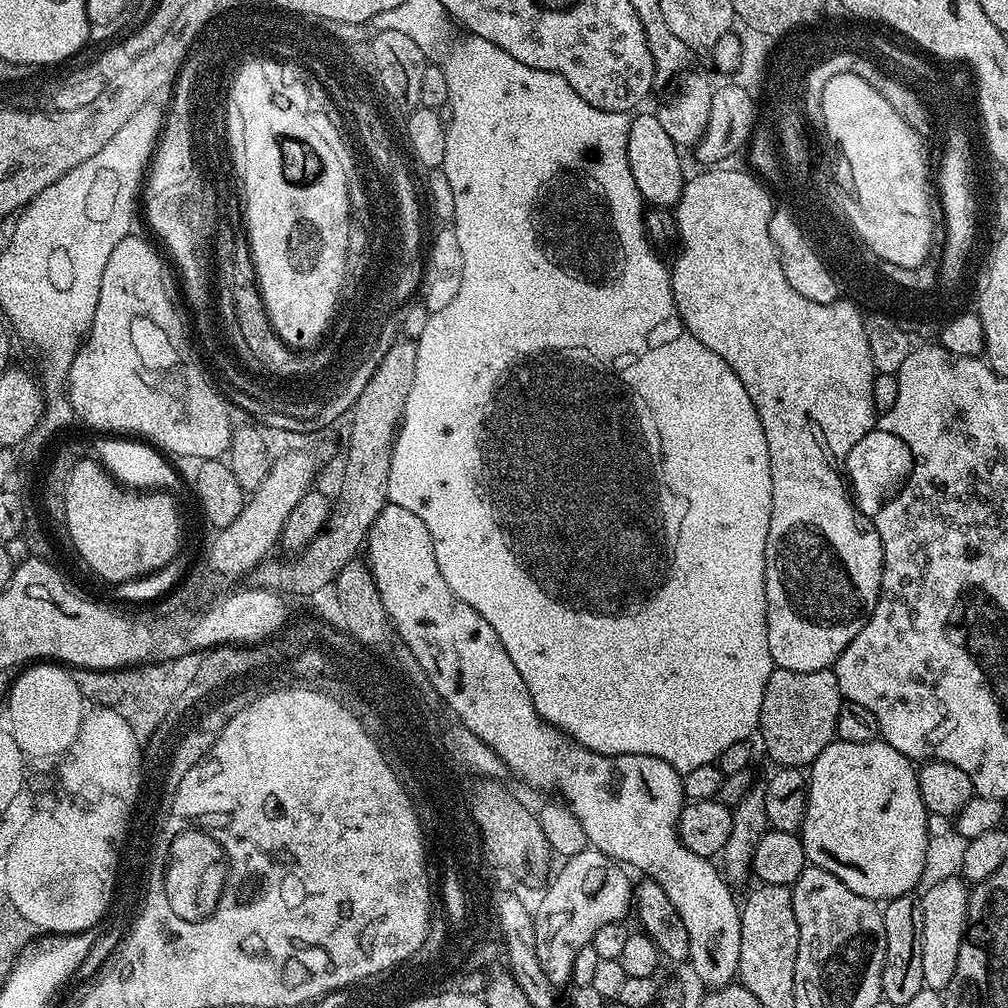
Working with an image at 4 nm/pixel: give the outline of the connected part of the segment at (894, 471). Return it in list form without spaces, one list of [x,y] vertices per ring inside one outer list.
[[[881,428],[868,431],[854,446],[847,449],[845,456],[844,472],[853,501],[864,516],[875,518],[912,472],[912,451],[906,442]]]

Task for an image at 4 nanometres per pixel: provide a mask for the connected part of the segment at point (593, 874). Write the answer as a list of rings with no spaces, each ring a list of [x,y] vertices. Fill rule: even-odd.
[[[590,846],[582,854],[567,857],[561,864],[564,865],[557,867],[547,881],[542,892],[544,897],[536,908],[534,904],[532,912],[538,962],[542,962],[542,970],[546,970],[546,978],[550,978],[553,986],[567,985],[571,981],[578,950],[589,947],[602,926],[621,923],[634,904],[634,884],[628,881],[629,873],[606,854]]]

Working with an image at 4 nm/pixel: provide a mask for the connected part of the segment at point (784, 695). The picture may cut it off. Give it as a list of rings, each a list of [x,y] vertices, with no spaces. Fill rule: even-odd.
[[[773,667],[766,682],[766,694],[762,694],[760,727],[758,736],[764,739],[764,748],[773,760],[773,765],[781,768],[807,769],[826,750],[826,746],[836,739],[836,723],[842,697],[838,690],[838,678],[832,668],[822,670],[786,670]]]

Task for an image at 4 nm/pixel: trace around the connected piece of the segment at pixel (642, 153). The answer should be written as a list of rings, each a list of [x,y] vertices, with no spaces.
[[[651,111],[643,112],[632,116],[627,146],[630,172],[634,174],[634,182],[638,182],[640,197],[645,202],[671,209],[680,201],[686,183],[684,164],[680,161],[681,149],[670,138],[670,134],[666,134],[666,129],[663,128],[662,122],[658,122],[655,114]]]

